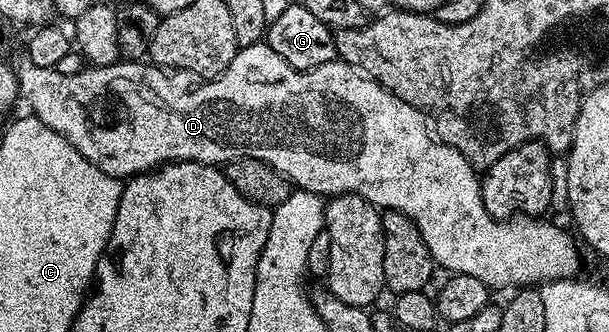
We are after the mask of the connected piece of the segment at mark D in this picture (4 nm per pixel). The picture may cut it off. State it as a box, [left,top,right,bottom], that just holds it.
[16,41,579,289]

